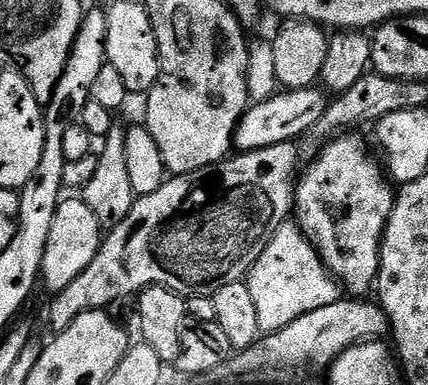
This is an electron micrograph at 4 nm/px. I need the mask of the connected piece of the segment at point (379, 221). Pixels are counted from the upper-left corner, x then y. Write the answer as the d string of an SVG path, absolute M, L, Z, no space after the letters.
M341 134L325 143L324 148L316 156L316 161L312 165L303 169L302 175L296 182L296 206L294 209L295 223L300 225L300 228L304 231L306 239L312 242L312 245L316 247L316 253L320 256L321 262L324 267L336 277L337 281L342 285L343 291L352 298L364 298L375 289L376 276L380 273L380 243L384 237L384 231L388 225L388 219L392 213L392 207L396 201L396 192L394 191L393 181L390 179L385 165L381 163L379 159L376 160L372 157L372 152L368 149L368 144L362 137L356 136L360 134Z

